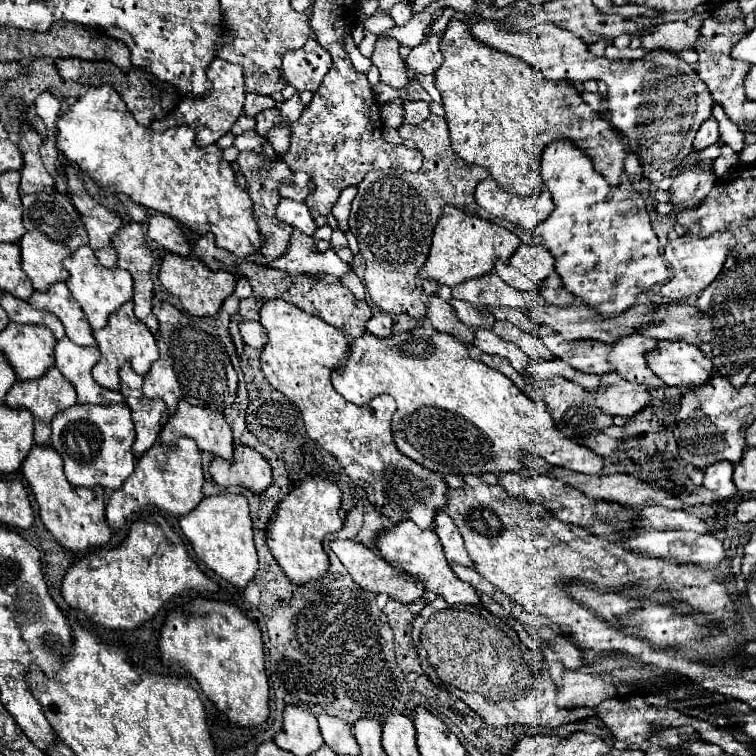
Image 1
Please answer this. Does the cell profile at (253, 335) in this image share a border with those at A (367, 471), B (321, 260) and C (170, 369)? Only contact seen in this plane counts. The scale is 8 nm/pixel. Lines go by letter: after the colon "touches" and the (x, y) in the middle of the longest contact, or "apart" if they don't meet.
A: touches (266, 331)
B: apart
C: apart

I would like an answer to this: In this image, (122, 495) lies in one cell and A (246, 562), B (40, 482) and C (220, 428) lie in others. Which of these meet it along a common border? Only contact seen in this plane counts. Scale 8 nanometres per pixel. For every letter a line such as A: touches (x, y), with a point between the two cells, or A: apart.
A: touches (192, 510)
B: touches (105, 515)
C: touches (181, 438)

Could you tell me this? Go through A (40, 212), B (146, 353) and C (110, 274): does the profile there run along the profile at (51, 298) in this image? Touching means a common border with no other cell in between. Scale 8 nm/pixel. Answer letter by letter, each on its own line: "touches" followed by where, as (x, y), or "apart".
A: touches (50, 285)
B: touches (94, 337)
C: touches (79, 305)

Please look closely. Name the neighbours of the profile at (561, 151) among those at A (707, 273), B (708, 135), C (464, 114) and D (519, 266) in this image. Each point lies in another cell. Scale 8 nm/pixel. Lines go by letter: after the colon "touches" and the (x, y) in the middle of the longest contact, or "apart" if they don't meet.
A: touches (666, 280)
B: apart
C: touches (584, 153)
D: touches (550, 253)

